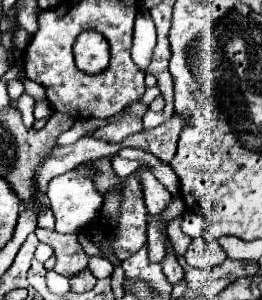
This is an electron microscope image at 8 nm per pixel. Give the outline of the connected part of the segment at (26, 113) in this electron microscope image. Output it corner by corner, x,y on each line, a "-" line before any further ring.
24,93
24,95
20,97
20,101
16,103
18,111
22,113
22,121
24,121
24,125
26,125
26,127
32,127
32,123
35,122
34,103
36,103
36,101
34,101
28,93

